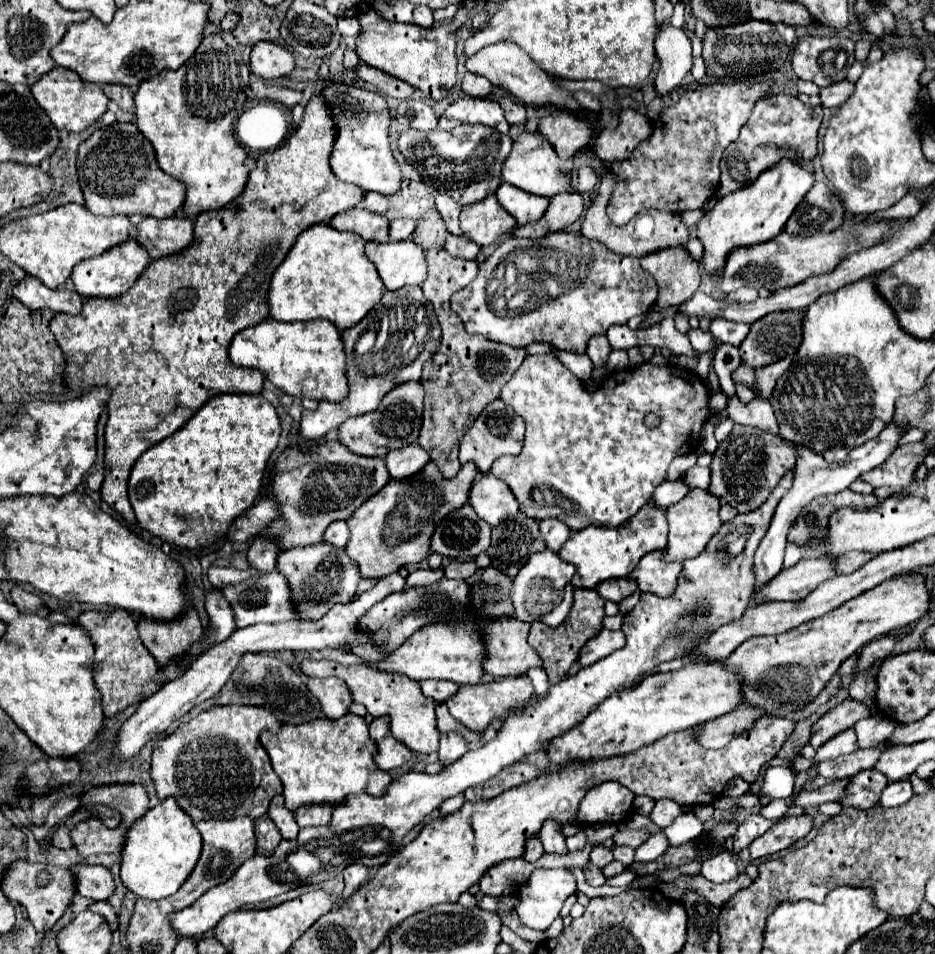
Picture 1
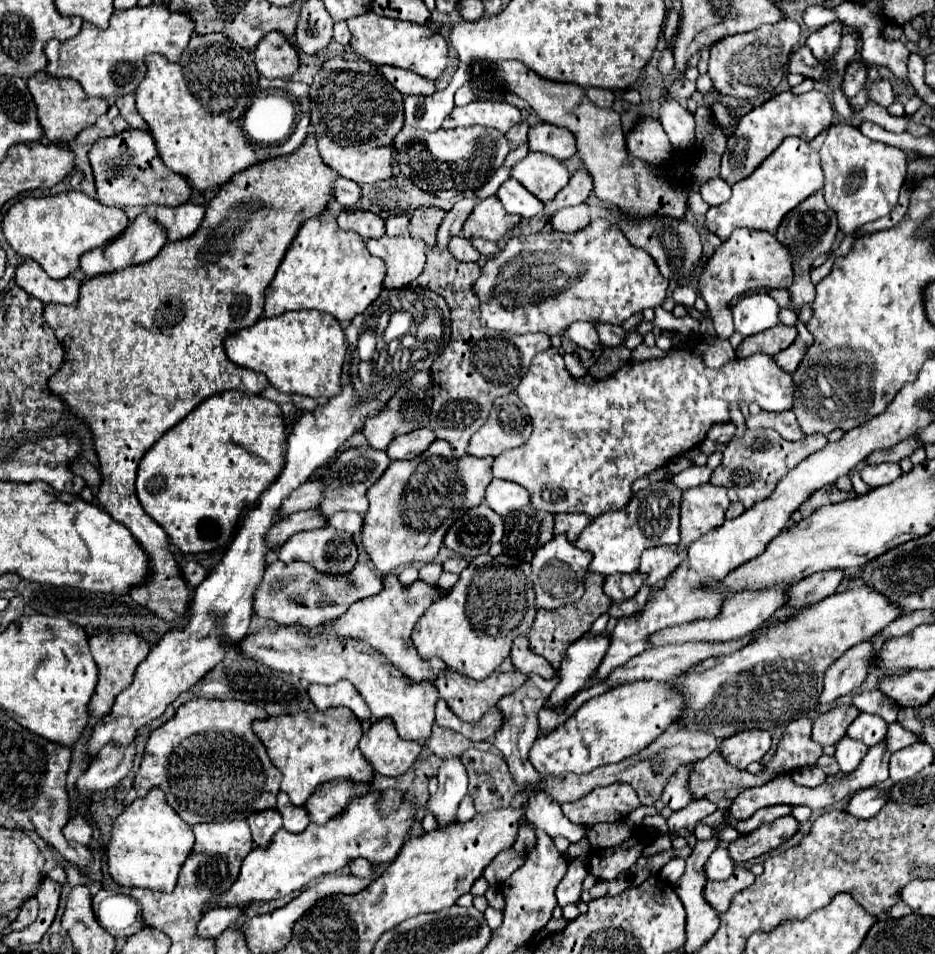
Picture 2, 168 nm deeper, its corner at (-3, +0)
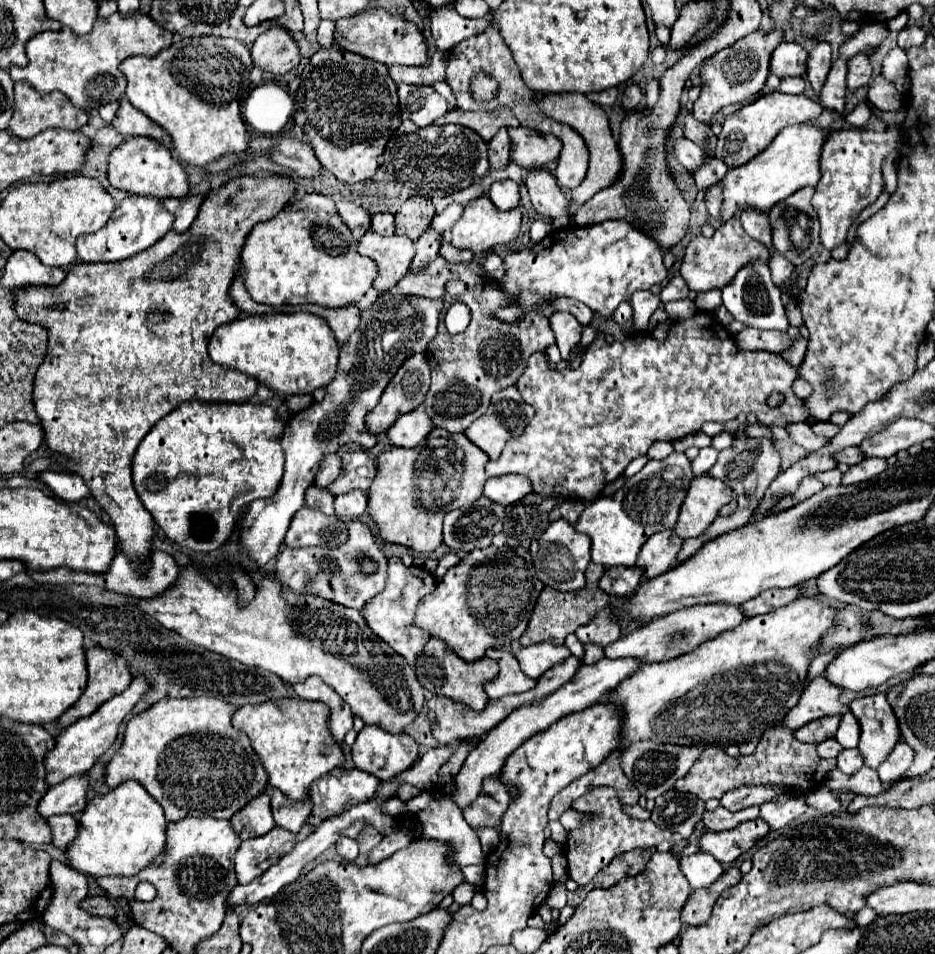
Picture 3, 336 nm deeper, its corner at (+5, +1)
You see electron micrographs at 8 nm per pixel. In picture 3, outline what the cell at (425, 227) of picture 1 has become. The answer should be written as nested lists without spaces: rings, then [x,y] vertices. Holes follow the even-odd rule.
[[[402,203],[396,213],[396,233],[416,241],[422,231],[432,223],[432,207],[422,203]]]

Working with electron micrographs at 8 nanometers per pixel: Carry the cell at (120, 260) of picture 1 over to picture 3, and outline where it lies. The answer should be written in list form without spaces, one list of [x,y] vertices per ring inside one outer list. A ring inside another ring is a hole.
[[[130,195],[126,197],[110,217],[110,223],[102,227],[102,231],[96,231],[94,235],[84,235],[76,243],[78,259],[82,263],[96,263],[96,261],[122,261],[126,257],[136,255],[138,251],[144,251],[152,247],[158,239],[162,239],[170,229],[172,229],[172,215],[166,213],[162,207],[160,199],[154,197],[140,197],[140,195]]]

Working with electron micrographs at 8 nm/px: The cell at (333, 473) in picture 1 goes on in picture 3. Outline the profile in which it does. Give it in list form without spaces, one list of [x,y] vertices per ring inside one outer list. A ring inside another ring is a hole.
[[[350,451],[342,457],[342,471],[336,477],[336,481],[328,487],[328,491],[338,497],[348,491],[360,489],[368,493],[372,481],[376,475],[376,465],[364,451]]]

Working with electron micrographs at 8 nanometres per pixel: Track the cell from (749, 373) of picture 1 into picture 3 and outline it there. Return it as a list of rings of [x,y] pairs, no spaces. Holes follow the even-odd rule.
[[[696,313],[692,319],[672,323],[666,341],[656,341],[648,333],[636,333],[626,337],[624,343],[614,341],[612,345],[604,339],[596,339],[586,351],[578,369],[564,371],[550,369],[546,353],[534,353],[528,359],[526,371],[516,387],[522,399],[534,407],[534,419],[520,437],[506,443],[500,459],[488,461],[488,477],[520,473],[530,479],[532,491],[542,497],[578,497],[594,501],[608,483],[624,473],[632,459],[646,455],[656,441],[682,439],[684,435],[700,431],[706,421],[726,423],[740,413],[756,413],[762,425],[784,427],[808,419],[802,399],[792,391],[792,383],[798,377],[796,369],[770,351],[740,351],[726,327],[710,313],[708,317]],[[772,393],[784,395],[784,401],[776,407],[768,405]]]

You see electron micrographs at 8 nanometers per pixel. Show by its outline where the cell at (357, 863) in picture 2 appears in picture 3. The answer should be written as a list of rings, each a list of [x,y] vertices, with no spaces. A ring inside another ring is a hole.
[[[344,837],[344,839],[340,839],[336,843],[336,851],[338,851],[338,855],[342,859],[346,859],[348,863],[352,863],[356,859],[356,855],[358,855],[358,843],[354,839],[350,839],[350,837]]]

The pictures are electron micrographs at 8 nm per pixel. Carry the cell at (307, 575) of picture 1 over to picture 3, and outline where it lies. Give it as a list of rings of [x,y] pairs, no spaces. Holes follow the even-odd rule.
[[[302,507],[284,537],[286,547],[316,547],[326,545],[330,549],[336,549],[338,545],[348,541],[348,529],[338,517],[326,517],[320,511],[310,511],[308,507]]]

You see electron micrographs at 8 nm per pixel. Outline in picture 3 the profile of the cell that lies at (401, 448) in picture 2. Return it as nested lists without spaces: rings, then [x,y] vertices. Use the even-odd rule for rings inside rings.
[[[418,407],[414,409],[414,413],[402,415],[386,435],[394,447],[408,449],[408,447],[416,447],[422,439],[426,439],[430,431],[432,431],[430,417],[426,415],[424,407]]]

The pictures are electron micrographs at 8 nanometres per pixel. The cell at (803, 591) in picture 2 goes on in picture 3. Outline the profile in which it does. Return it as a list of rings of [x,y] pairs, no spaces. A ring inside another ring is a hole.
[[[790,587],[790,589],[770,589],[770,591],[764,591],[762,595],[746,601],[742,605],[742,609],[746,611],[748,617],[754,617],[754,615],[762,615],[762,613],[770,613],[778,607],[784,607],[786,603],[794,601],[796,597],[800,595],[800,589],[798,587]]]

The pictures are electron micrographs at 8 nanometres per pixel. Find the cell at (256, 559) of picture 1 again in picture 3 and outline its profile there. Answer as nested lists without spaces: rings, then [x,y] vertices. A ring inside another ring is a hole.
[[[310,487],[306,489],[306,507],[308,509],[316,509],[322,511],[324,515],[334,515],[334,497],[328,491],[322,491],[318,487]]]

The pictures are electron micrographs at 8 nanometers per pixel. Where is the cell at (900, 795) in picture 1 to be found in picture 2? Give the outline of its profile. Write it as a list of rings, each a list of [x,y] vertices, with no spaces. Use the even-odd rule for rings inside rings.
[[[866,788],[850,798],[846,810],[856,818],[872,818],[886,802],[886,792],[882,788]]]

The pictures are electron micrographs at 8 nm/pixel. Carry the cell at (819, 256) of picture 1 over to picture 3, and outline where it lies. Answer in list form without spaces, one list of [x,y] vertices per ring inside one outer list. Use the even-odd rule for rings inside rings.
[[[730,219],[730,223],[720,225],[710,239],[700,235],[688,243],[684,259],[682,259],[680,275],[684,277],[686,285],[696,293],[712,291],[712,289],[724,289],[726,285],[732,283],[732,279],[736,277],[736,273],[742,267],[752,265],[756,261],[770,263],[770,249],[764,243],[748,237],[738,219]]]

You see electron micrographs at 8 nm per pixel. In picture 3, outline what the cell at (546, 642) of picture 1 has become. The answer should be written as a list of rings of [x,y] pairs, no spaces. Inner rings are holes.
[[[590,563],[590,567],[586,569],[586,587],[576,591],[576,593],[560,593],[560,591],[550,591],[550,587],[546,587],[538,601],[536,607],[532,611],[528,629],[524,631],[524,635],[518,639],[522,643],[522,647],[534,645],[534,643],[552,643],[552,645],[564,645],[566,635],[574,633],[580,625],[588,623],[600,609],[604,609],[610,603],[610,597],[598,587],[598,579],[602,577],[604,567],[598,567],[596,563]]]

